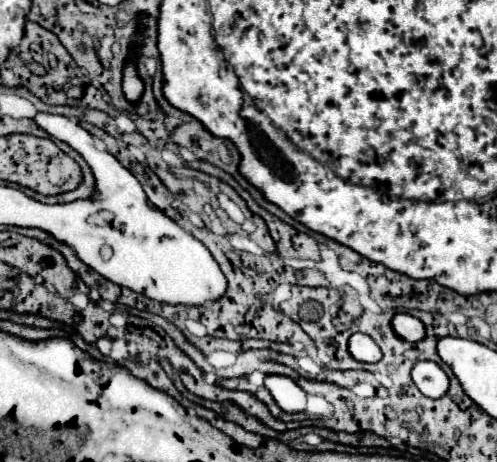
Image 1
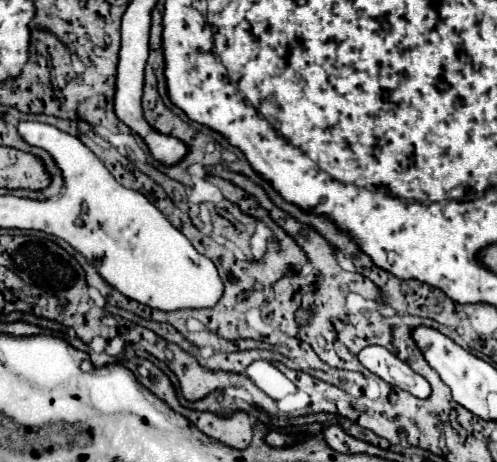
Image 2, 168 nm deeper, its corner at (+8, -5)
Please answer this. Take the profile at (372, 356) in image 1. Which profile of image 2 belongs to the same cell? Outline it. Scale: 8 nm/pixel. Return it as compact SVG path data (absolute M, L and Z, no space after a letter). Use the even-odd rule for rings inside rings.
M366 346L358 354L358 360L365 368L380 376L384 382L410 392L416 398L430 396L430 384L416 374L406 362L400 362L392 352L382 346Z

